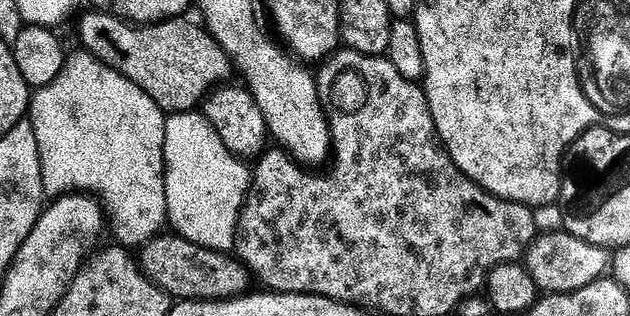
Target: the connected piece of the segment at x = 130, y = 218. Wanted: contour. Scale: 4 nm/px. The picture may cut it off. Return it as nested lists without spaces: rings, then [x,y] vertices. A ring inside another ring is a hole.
[[[84,52],[70,53],[63,72],[51,84],[36,91],[29,103],[28,121],[35,128],[43,188],[50,199],[84,192],[96,196],[118,243],[139,248],[166,229],[169,205],[165,191],[165,111],[127,76],[104,66]]]

